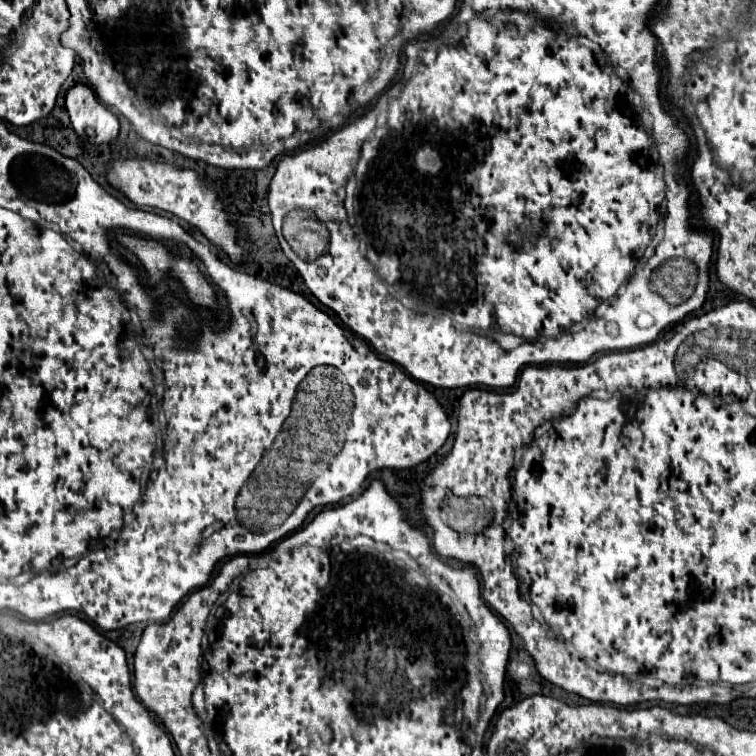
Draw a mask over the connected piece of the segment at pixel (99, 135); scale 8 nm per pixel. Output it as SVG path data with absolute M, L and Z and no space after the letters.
M83 83L73 85L65 95L73 129L89 143L109 143L119 133L119 119L97 99L95 91Z

